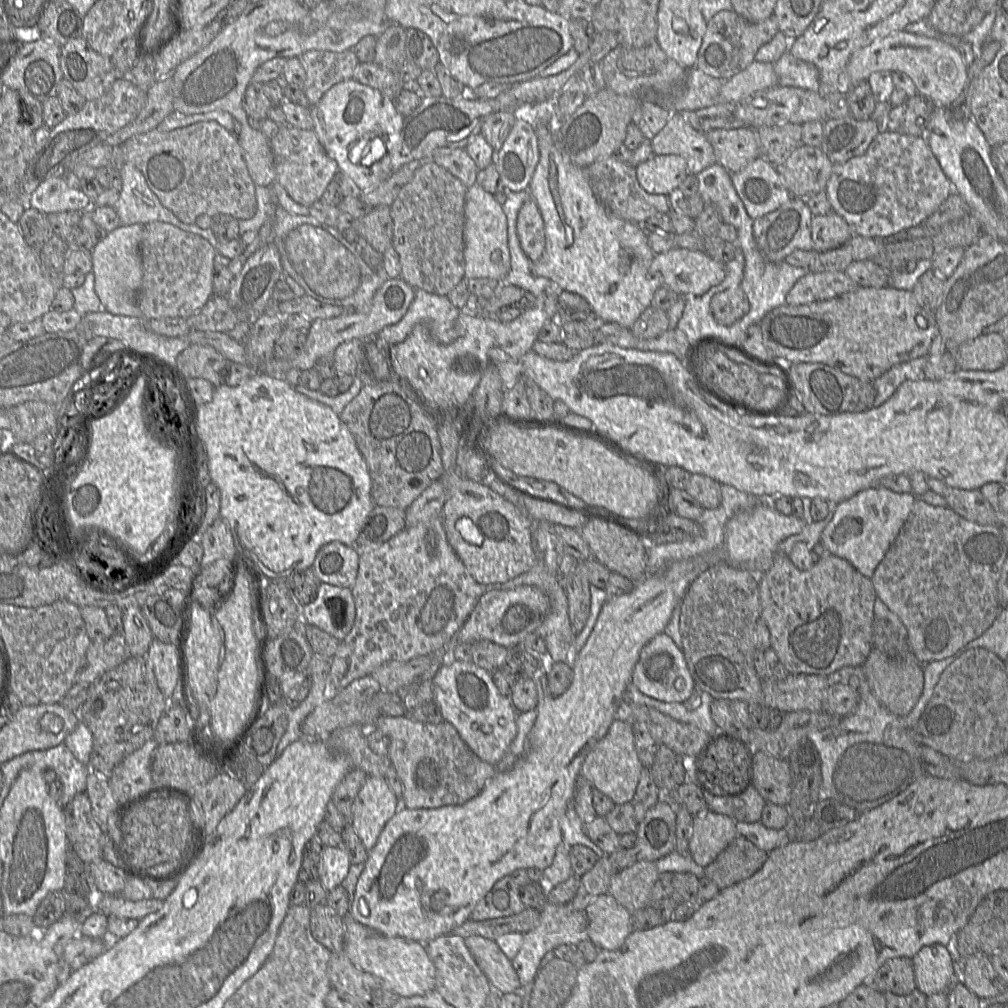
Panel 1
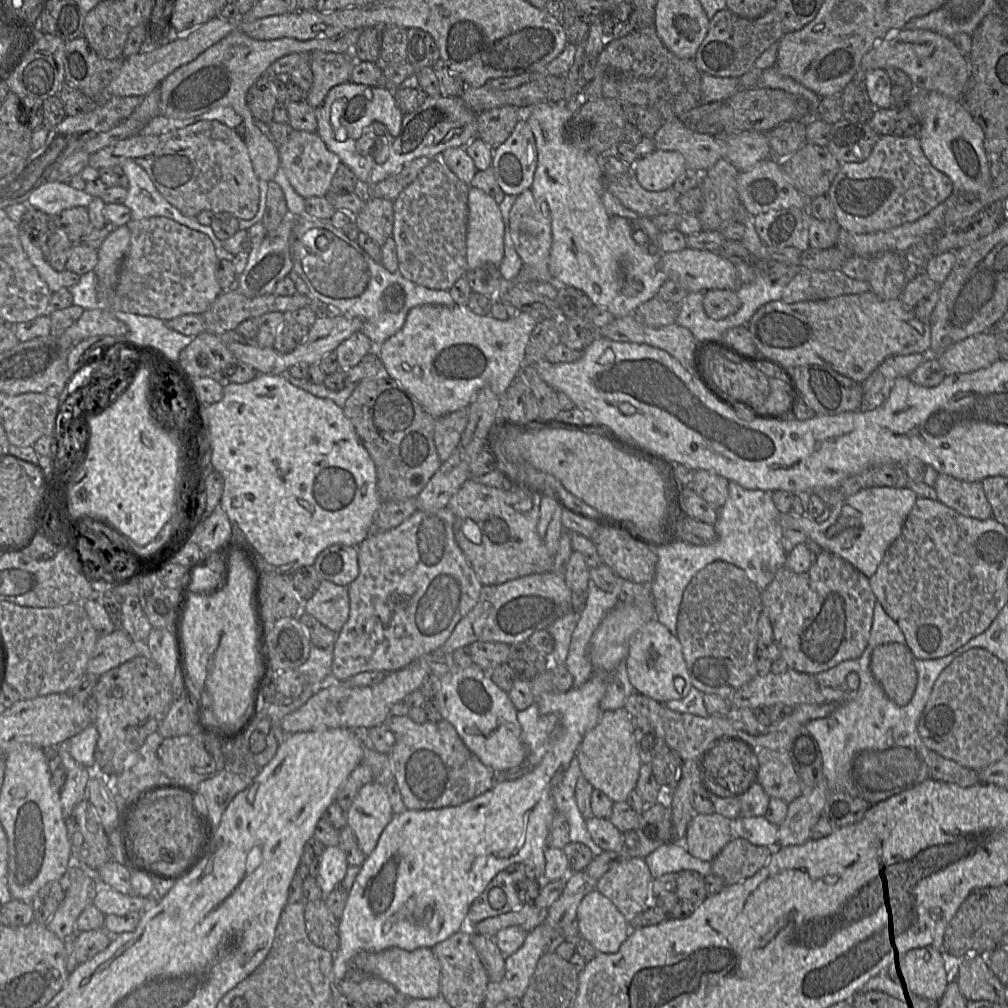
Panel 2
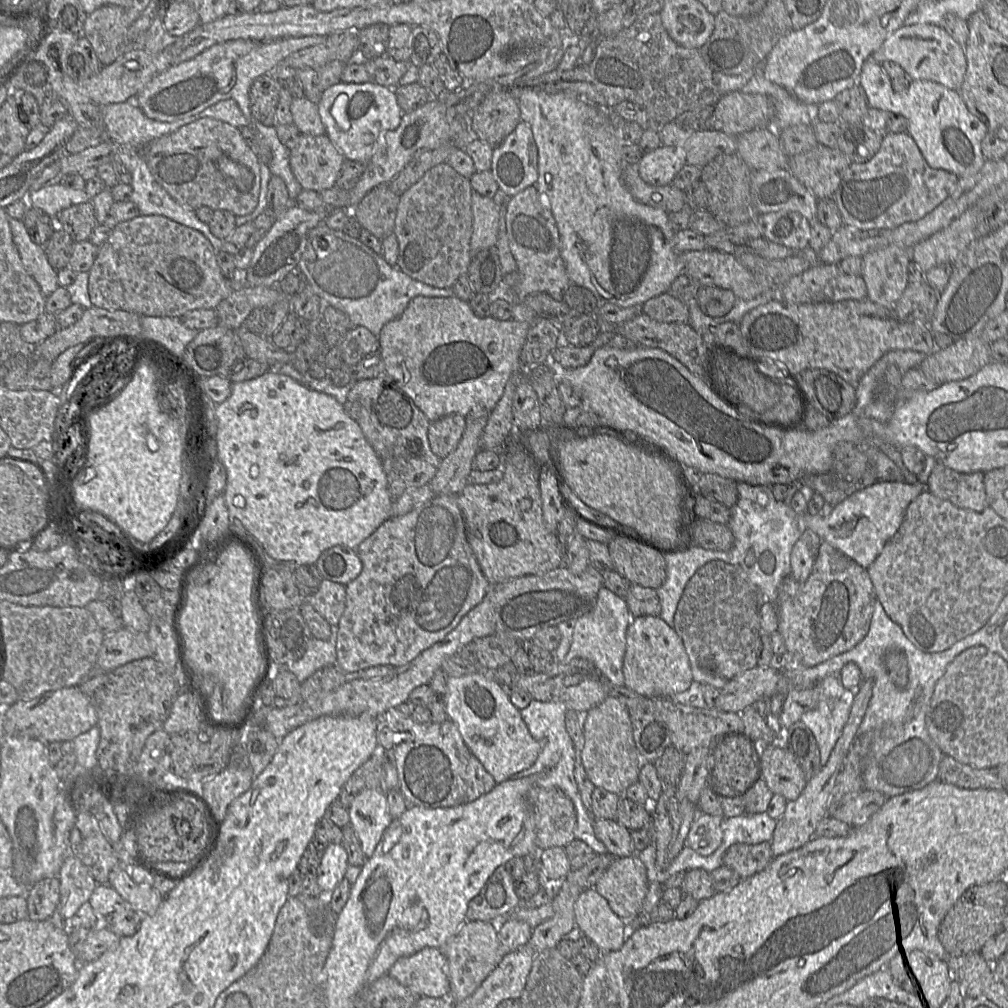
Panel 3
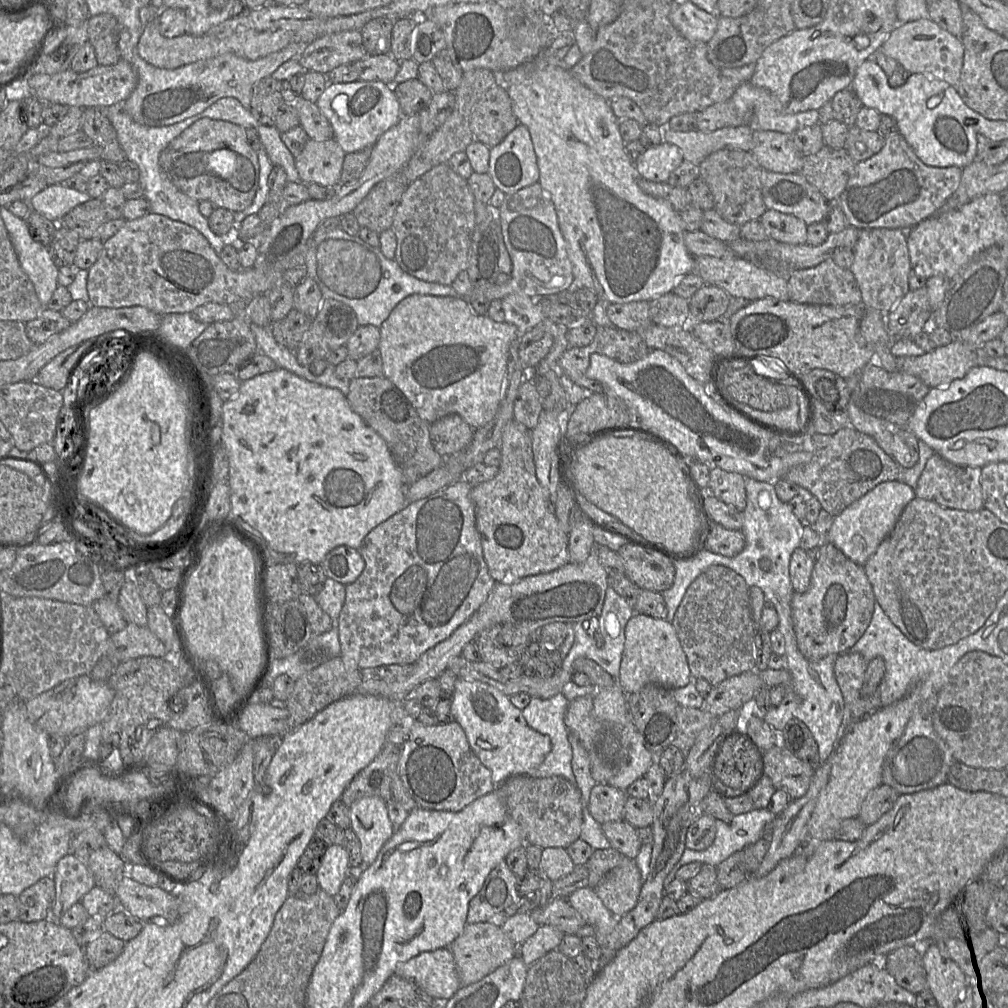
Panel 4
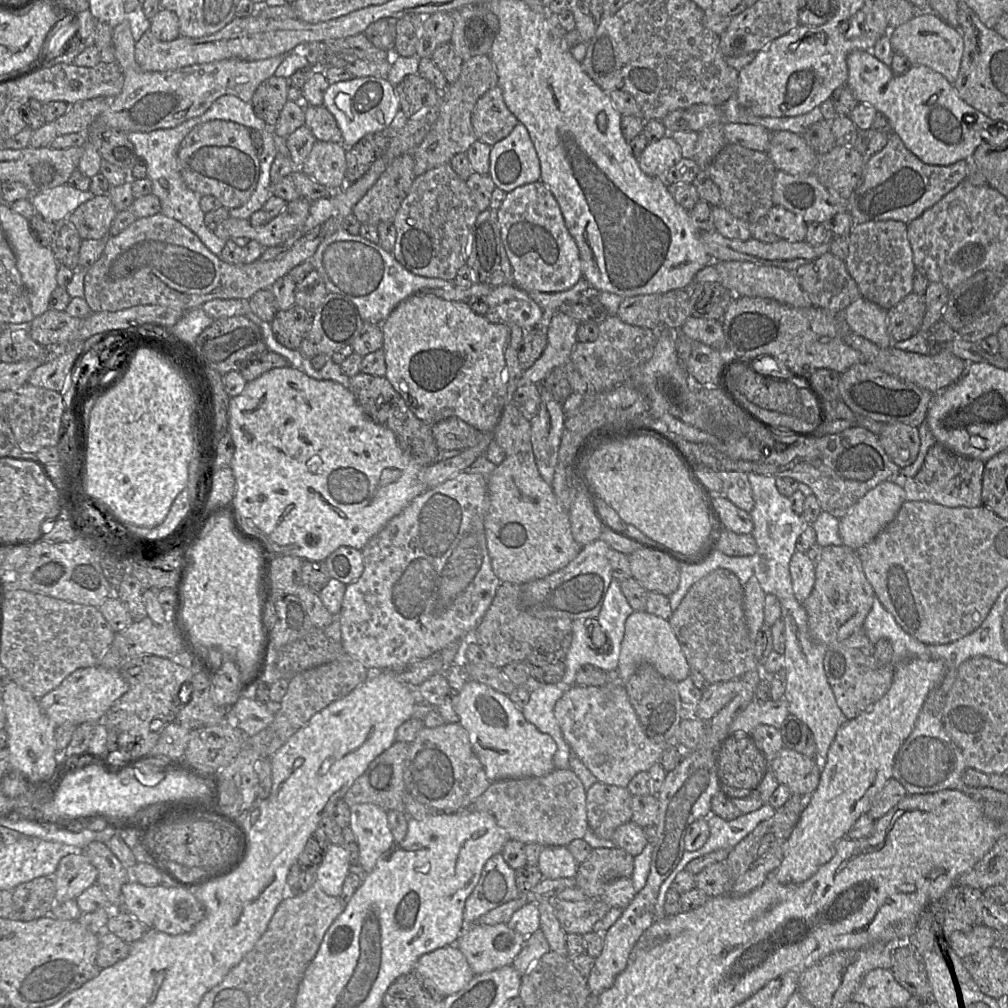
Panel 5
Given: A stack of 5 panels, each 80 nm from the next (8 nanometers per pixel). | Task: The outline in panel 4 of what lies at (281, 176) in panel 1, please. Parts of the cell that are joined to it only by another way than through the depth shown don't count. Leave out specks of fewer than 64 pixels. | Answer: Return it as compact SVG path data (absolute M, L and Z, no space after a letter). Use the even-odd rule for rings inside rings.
M309 139L302 152L295 157L301 183L337 187L340 184L346 154L335 139L326 141Z

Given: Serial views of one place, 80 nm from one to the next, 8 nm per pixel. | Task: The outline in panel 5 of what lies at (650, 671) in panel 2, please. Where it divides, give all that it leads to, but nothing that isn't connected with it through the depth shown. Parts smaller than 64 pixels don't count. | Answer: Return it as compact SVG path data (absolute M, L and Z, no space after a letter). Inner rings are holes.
M634 611L625 621L615 678L625 684L641 664L652 665L660 674L675 682L686 679L690 674L689 665L669 621L646 611Z

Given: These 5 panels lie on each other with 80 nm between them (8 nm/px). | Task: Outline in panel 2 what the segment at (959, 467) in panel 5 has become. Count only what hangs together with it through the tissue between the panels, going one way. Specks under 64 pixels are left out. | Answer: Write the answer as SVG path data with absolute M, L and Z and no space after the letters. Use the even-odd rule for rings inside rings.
M938 474L933 488L939 502L964 516L979 520L992 517L992 508L981 481L966 482L946 474Z

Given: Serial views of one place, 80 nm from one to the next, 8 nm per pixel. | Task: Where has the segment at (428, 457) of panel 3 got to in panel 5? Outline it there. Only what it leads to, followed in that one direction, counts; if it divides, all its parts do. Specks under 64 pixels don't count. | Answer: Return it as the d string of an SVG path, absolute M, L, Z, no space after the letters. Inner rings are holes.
M359 372L349 380L348 390L353 394L358 405L375 423L390 429L400 448L411 456L419 465L426 467L437 462L439 449L432 435L431 426L418 419L406 401L393 388L385 376L375 376Z

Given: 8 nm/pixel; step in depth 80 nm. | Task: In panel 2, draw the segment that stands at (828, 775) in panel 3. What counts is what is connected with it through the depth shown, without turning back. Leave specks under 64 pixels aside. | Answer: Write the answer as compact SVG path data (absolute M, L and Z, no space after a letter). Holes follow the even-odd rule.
M824 777L816 786L806 789L803 793L788 804L787 815L778 826L777 847L801 845L811 839L812 827L822 815L822 810L831 791Z

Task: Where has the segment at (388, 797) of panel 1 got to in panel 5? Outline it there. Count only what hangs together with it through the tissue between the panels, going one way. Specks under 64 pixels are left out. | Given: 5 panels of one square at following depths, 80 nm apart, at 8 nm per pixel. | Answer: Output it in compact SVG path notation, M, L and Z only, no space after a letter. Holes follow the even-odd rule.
M372 803L350 807L350 825L359 848L359 864L365 875L371 872L378 858L392 846L394 838L390 830L387 812Z

